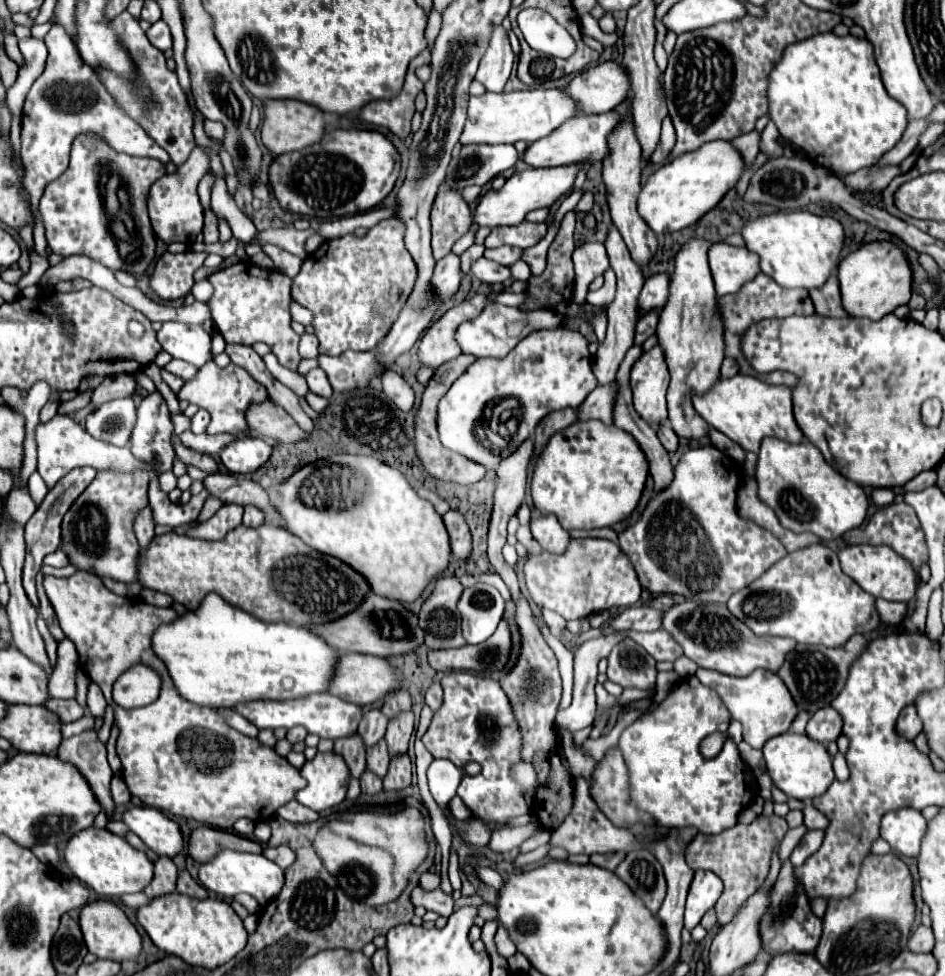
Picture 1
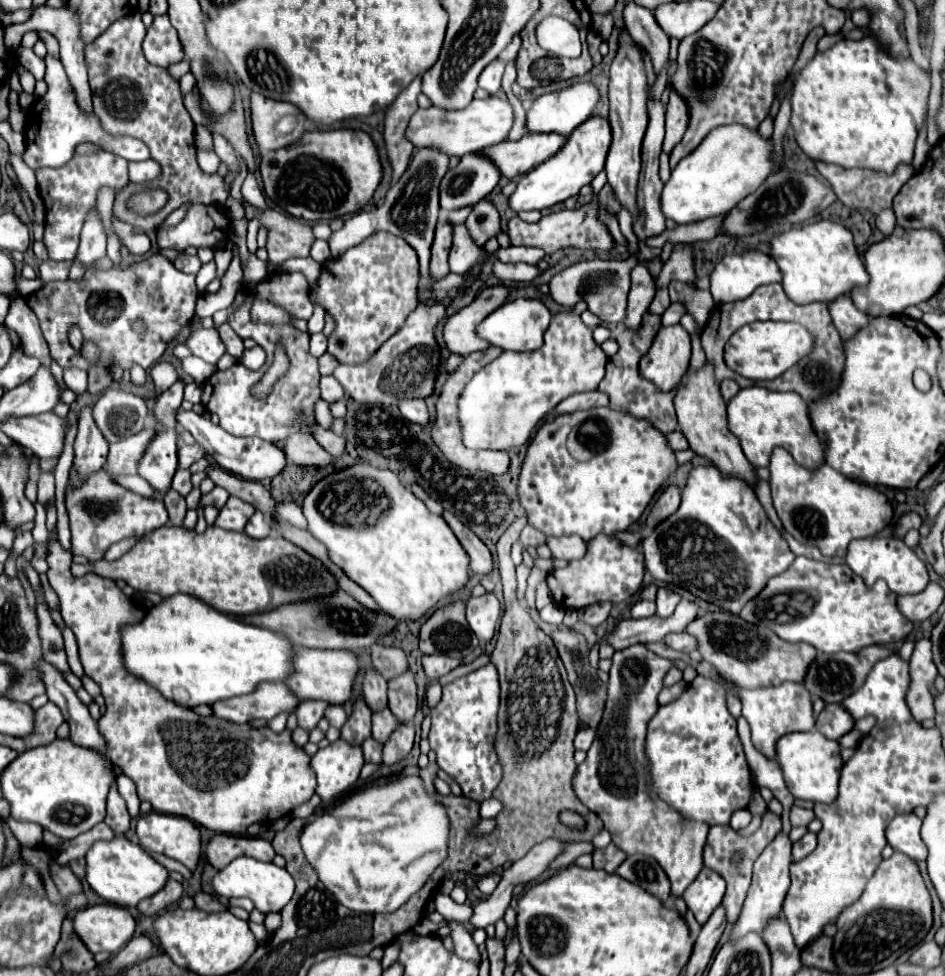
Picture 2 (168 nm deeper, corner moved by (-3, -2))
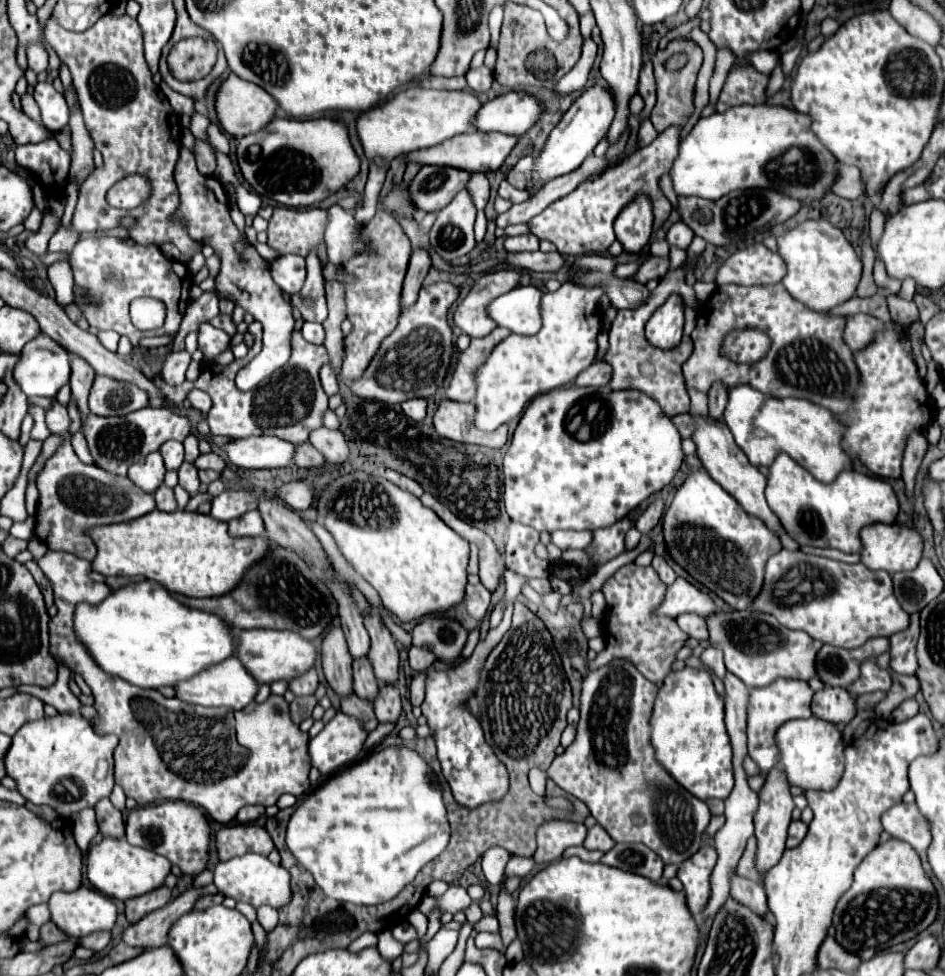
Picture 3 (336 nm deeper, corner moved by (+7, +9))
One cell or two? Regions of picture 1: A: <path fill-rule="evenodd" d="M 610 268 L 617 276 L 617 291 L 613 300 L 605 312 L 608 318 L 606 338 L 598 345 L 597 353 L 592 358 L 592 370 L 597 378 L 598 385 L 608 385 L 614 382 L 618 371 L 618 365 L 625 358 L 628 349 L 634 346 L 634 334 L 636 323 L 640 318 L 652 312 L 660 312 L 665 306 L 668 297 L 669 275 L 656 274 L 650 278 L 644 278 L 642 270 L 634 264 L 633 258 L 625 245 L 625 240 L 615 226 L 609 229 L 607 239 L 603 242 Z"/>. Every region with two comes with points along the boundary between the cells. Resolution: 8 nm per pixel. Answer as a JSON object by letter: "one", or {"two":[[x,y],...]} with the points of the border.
{"A":{"two":[[646,278],[640,288],[636,301],[636,313],[640,317]]}}

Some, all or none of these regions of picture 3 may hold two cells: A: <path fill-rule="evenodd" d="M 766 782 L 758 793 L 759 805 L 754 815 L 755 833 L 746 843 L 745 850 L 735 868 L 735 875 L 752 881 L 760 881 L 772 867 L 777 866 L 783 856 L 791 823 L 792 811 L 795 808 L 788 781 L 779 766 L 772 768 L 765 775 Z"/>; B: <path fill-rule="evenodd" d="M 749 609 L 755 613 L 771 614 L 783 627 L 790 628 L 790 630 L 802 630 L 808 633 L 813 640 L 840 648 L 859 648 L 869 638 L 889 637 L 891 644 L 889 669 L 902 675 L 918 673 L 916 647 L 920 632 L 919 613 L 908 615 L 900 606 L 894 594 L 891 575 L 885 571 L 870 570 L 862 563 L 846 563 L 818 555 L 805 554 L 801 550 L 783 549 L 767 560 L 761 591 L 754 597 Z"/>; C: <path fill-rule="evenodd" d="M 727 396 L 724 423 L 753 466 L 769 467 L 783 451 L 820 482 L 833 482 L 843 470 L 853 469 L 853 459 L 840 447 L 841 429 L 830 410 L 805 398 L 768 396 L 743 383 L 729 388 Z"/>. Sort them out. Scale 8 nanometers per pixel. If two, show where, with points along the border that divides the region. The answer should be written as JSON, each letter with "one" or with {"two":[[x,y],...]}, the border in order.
{"A":{"two":[[754,836],[756,848],[753,862],[760,879]]},"B":{"two":[[910,615],[908,624],[889,637]]},"C":"one"}

